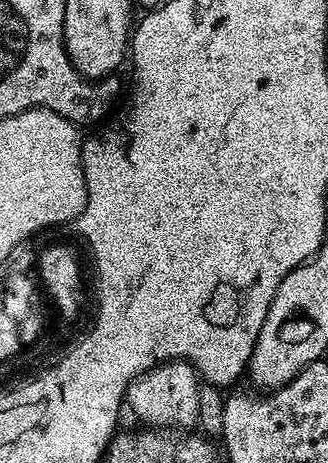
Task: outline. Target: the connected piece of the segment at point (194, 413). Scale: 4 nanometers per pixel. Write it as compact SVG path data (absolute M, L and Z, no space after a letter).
M163 361L150 367L136 377L129 385L125 396L126 406L140 419L140 424L155 429L194 428L198 424L198 393L201 386L200 376L186 361Z

